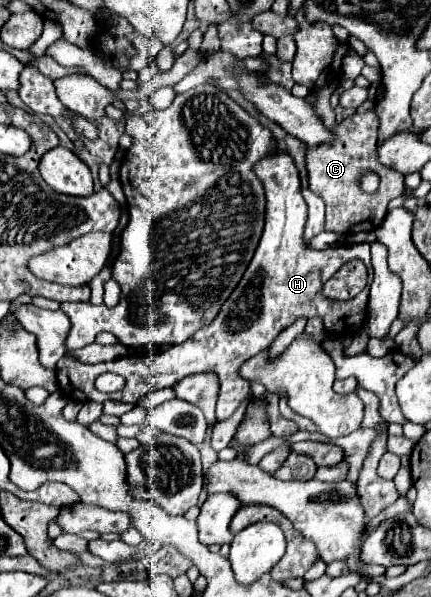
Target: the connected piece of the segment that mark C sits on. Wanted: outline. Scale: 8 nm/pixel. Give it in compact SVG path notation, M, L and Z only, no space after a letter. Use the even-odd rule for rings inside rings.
M337 82L325 84L317 93L319 101L315 103L315 111L321 115L327 127L335 131L333 143L323 143L319 147L307 149L307 171L309 171L309 189L317 193L325 205L325 229L335 233L351 233L351 231L371 231L381 225L381 221L387 215L387 203L401 195L403 191L403 175L399 171L393 171L391 167L381 167L377 163L377 117L373 111L373 101L365 101L363 107L359 107L351 117L345 119L343 125L335 125L333 121L333 109L329 105L329 97L337 88ZM371 169L381 175L381 185L375 193L363 193L357 187L357 177L361 171Z

